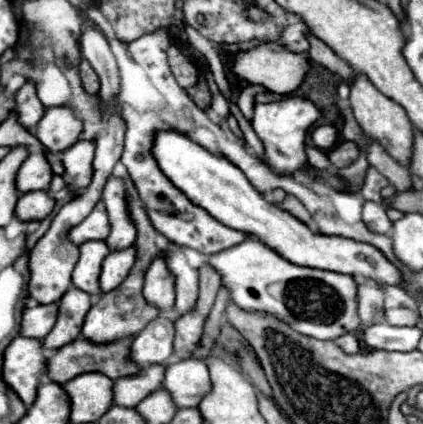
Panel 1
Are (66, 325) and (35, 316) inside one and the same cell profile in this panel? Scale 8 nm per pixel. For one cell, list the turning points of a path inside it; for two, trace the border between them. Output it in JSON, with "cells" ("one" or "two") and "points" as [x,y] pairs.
{"cells":"two","points":[[42,340],[44,340],[44,337],[48,335],[50,331],[52,331],[54,325],[56,324],[57,316],[59,315],[59,302]]}

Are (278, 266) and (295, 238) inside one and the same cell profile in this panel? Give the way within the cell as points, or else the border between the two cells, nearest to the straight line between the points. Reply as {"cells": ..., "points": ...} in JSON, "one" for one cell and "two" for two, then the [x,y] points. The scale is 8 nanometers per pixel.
{"cells":"two","points":[[247,236],[260,239],[262,243],[280,253],[290,263],[326,271],[335,271],[336,273],[345,273],[359,280]]}

